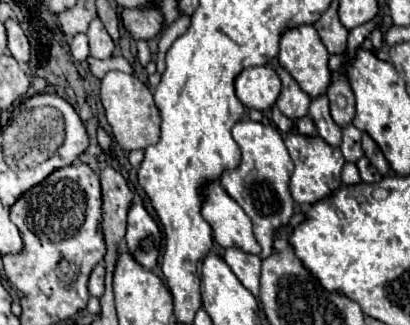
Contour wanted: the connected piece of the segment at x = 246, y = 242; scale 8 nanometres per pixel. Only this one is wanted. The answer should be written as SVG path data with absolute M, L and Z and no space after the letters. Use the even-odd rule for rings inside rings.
M220 182L206 186L202 216L212 226L214 240L222 248L240 248L246 254L260 254L248 214L226 194Z

